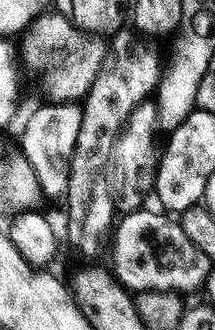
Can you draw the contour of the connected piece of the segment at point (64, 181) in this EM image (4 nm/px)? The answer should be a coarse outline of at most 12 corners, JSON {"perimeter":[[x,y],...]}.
{"perimeter":[[46,103],[19,151],[46,198],[62,198],[82,106]]}

